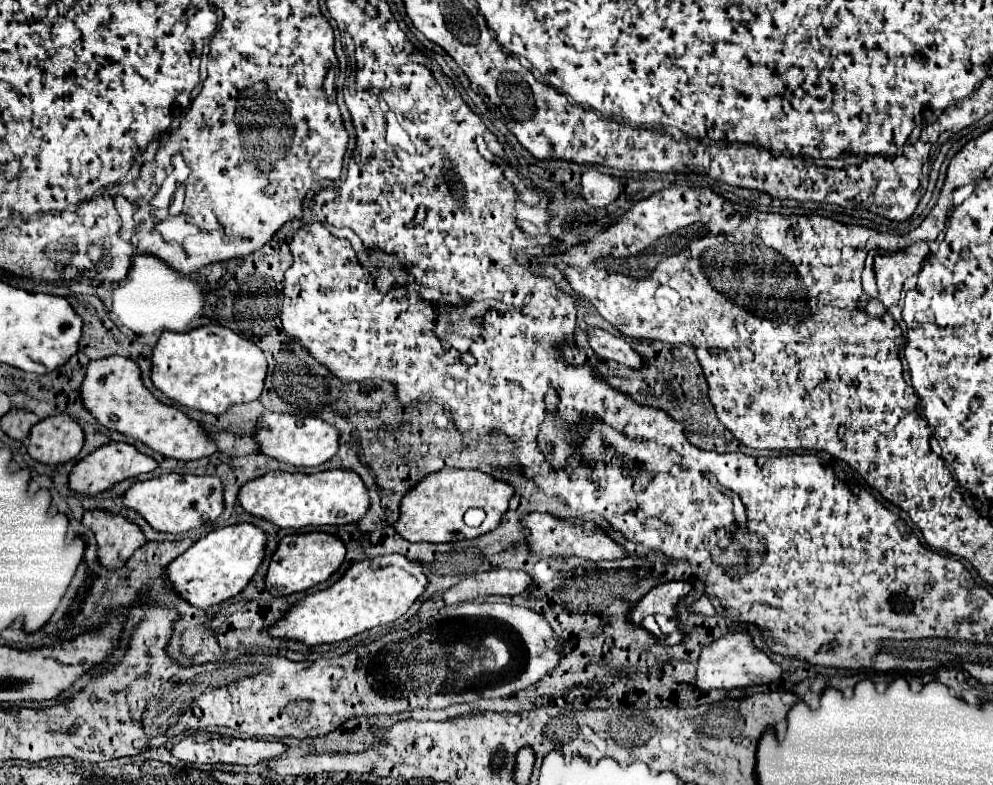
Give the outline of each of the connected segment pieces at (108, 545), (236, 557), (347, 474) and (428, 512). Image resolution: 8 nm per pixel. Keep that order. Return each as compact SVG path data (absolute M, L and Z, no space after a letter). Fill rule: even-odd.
M87 511L81 521L97 539L97 563L107 571L117 571L125 561L145 545L141 529L121 515L105 511Z
M241 523L223 529L215 529L197 543L193 543L183 555L171 561L163 573L169 581L171 591L183 601L197 609L209 609L211 605L223 603L245 589L255 575L265 555L265 535L259 527Z
M341 469L311 475L269 471L265 477L247 481L239 489L237 499L247 513L281 529L301 529L307 525L347 525L359 521L369 509L369 495L361 477L353 471Z
M443 467L437 473L427 475L419 483L415 483L405 497L401 499L399 507L399 519L393 523L393 529L411 543L451 543L451 541L463 541L479 537L491 529L495 529L507 511L509 499L513 495L513 487L505 481L497 481L483 471L463 471L463 469L451 469ZM479 507L485 509L485 521L481 527L467 527L463 523L463 515L467 509Z

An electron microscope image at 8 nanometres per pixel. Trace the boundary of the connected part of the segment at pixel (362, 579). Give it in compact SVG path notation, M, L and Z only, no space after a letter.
M393 553L377 559L363 559L361 563L353 563L335 585L293 603L277 623L269 625L267 633L271 639L291 639L307 647L351 639L371 627L399 619L425 591L425 585L427 579L421 565L403 555Z

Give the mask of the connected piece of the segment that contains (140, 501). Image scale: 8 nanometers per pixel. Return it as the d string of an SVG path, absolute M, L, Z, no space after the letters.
M169 473L147 481L137 481L123 495L123 505L137 511L159 533L185 533L201 527L207 521L215 521L223 511L221 481L217 475L179 475Z

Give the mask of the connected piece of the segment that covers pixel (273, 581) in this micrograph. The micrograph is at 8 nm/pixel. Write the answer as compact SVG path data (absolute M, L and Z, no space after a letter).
M327 533L285 535L279 541L279 545L277 545L277 549L269 561L269 569L265 575L267 591L273 597L305 591L317 583L323 583L343 563L343 559L345 559L345 545L335 535L327 535Z

